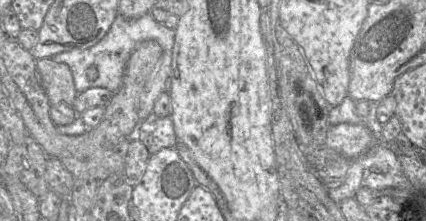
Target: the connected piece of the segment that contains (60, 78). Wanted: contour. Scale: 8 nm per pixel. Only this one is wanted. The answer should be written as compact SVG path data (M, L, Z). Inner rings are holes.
M42 58L36 60L36 69L51 107L59 104L72 106L78 93L69 67L52 58Z

